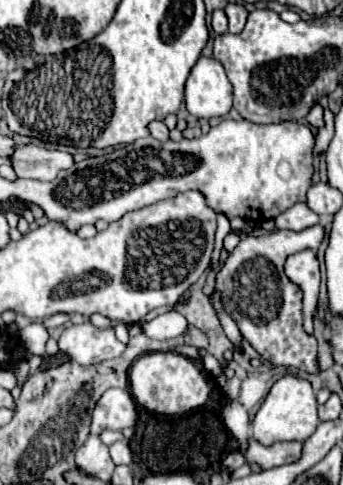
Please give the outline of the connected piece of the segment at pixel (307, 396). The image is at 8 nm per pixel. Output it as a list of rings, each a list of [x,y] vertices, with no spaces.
[[[284,375],[282,379],[278,379],[266,401],[262,403],[262,407],[258,409],[252,425],[254,425],[254,433],[252,437],[256,441],[260,441],[262,445],[272,445],[276,441],[302,441],[308,439],[318,425],[318,415],[316,415],[316,397],[314,397],[314,389],[306,379],[294,377],[294,375]]]

